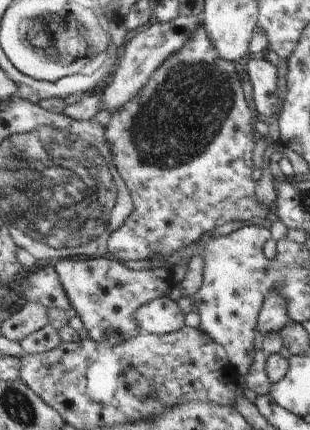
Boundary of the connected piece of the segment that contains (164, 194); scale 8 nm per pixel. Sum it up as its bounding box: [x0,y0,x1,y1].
[108,27,270,261]

